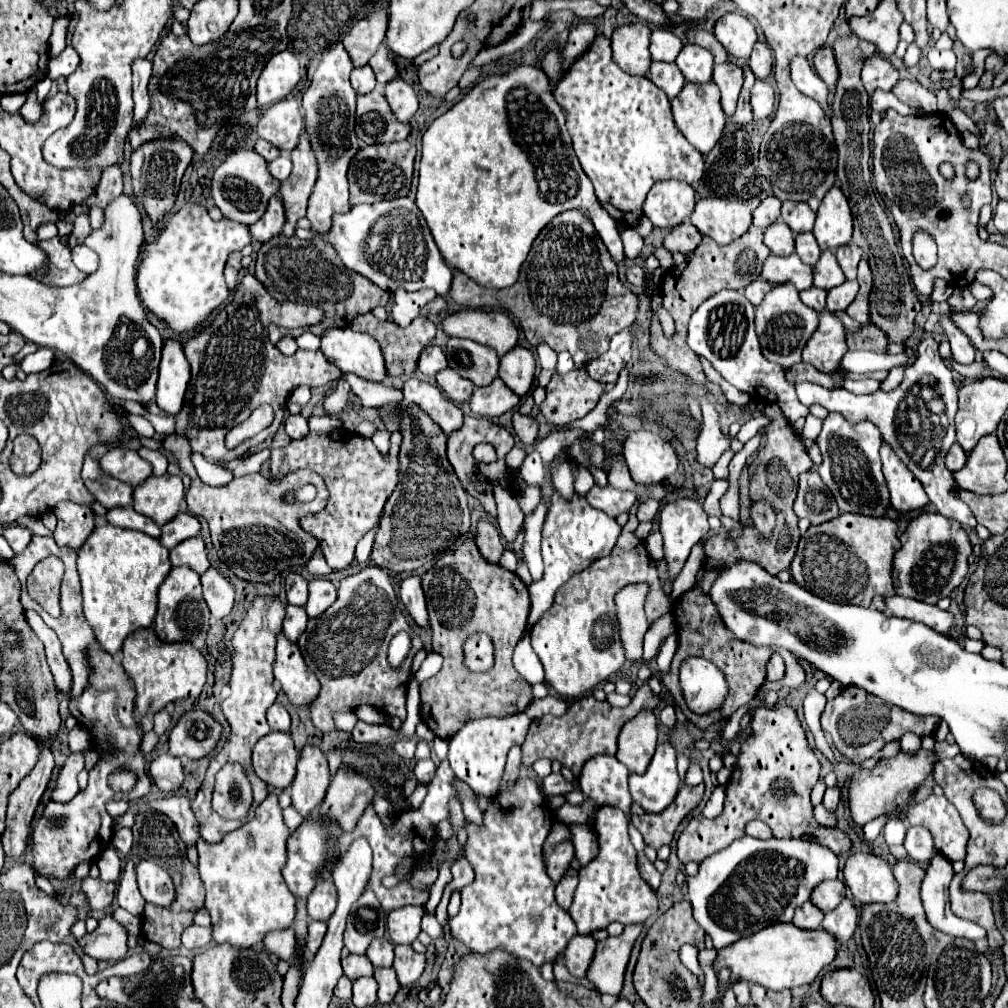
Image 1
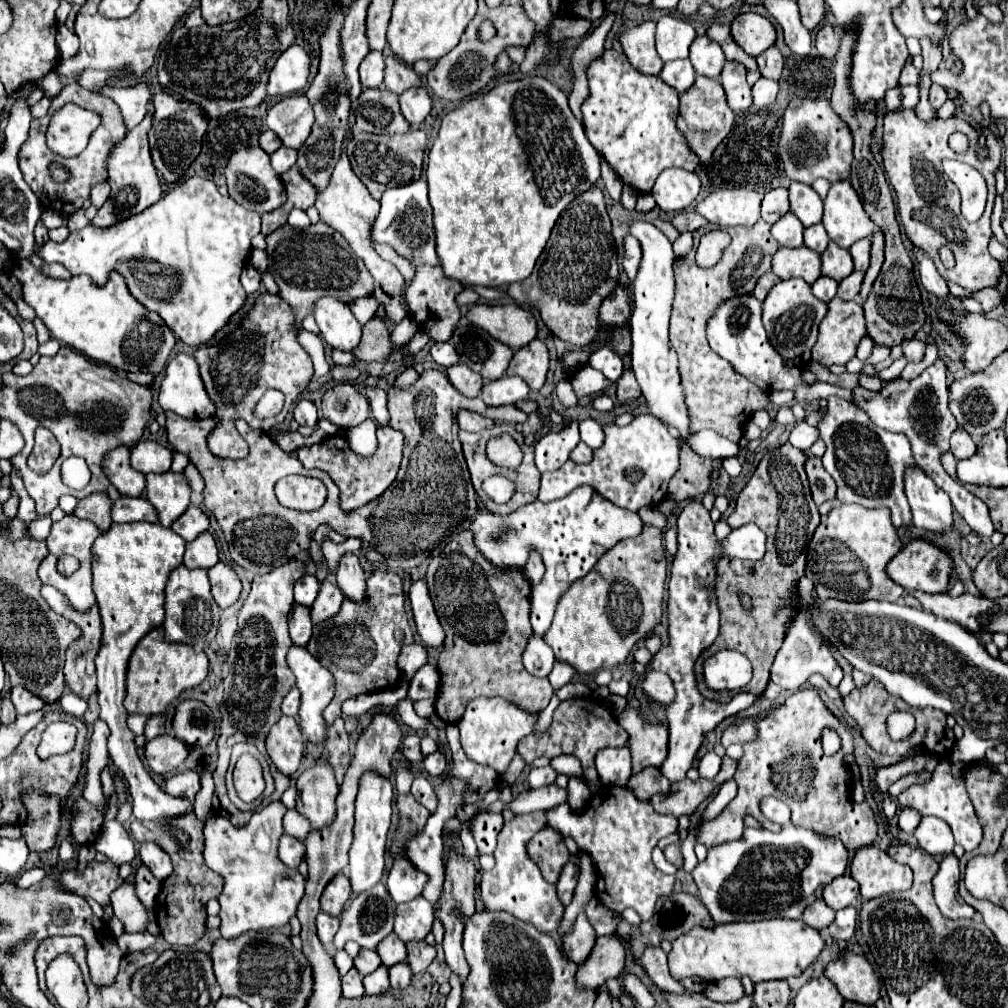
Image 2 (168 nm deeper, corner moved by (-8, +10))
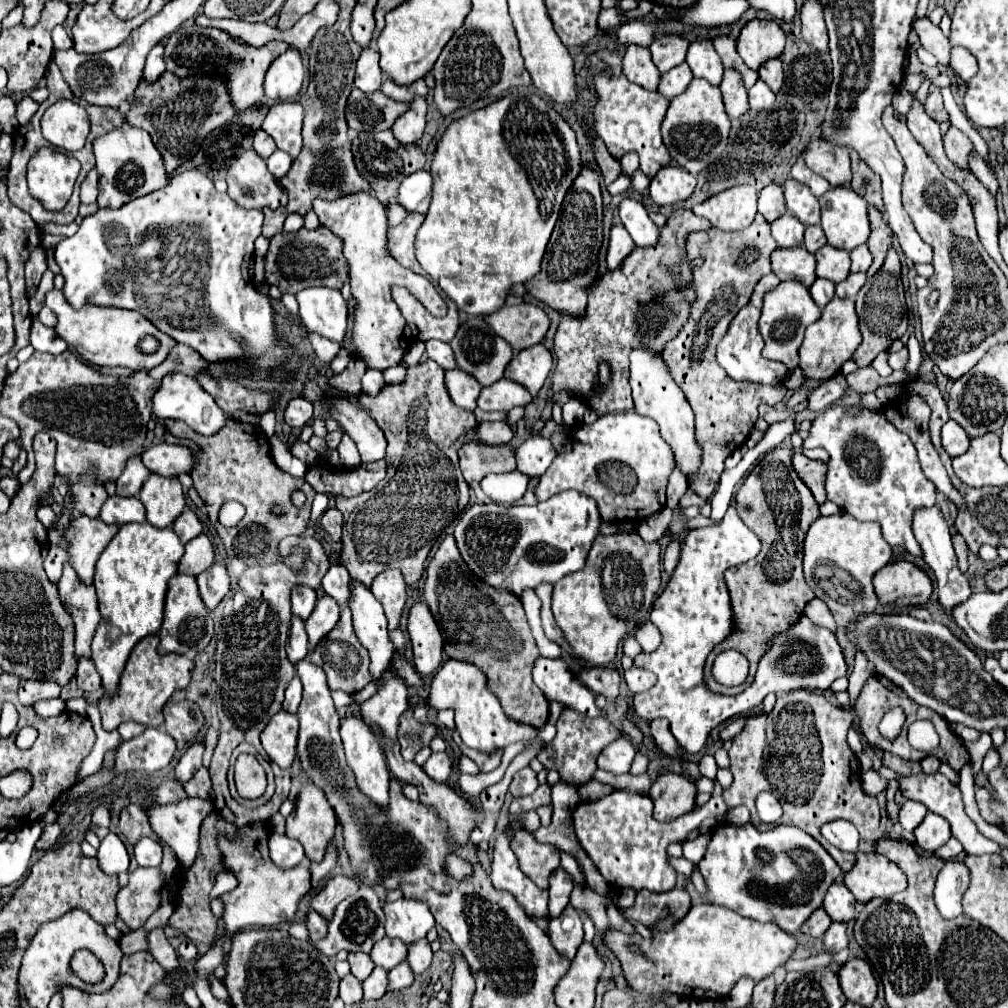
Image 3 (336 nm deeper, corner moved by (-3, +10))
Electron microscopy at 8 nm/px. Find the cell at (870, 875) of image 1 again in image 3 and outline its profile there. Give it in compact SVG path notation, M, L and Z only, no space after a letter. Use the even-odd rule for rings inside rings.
M859 852L855 866L843 878L861 904L873 898L891 898L907 888L907 876L903 876L901 868L881 854Z

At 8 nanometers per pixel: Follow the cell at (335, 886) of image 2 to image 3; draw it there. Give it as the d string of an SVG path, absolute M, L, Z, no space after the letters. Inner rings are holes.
M333 876L325 882L325 886L313 896L311 908L319 912L325 920L331 920L337 904L345 900L347 896L355 894L359 890L359 884L349 876Z

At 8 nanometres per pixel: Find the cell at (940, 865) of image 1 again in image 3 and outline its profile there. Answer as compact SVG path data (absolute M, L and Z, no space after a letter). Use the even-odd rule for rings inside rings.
M947 860L935 884L935 904L943 918L961 914L961 898L969 888L969 868L959 860Z

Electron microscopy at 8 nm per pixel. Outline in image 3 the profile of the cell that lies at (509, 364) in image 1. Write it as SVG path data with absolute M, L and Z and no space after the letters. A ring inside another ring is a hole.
M537 344L533 348L521 350L513 356L511 364L507 366L505 378L525 386L529 390L529 394L535 398L547 380L551 364L553 364L551 352L543 344Z

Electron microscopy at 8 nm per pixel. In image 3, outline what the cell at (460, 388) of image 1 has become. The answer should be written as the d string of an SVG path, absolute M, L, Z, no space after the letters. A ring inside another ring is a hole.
M453 368L445 372L445 386L455 406L465 410L475 410L475 400L481 392L481 384L467 372Z

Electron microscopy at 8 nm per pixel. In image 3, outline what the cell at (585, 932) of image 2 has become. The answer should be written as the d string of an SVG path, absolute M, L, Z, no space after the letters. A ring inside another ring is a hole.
M571 904L561 912L561 916L549 922L549 938L561 956L573 960L577 948L583 942L583 924Z

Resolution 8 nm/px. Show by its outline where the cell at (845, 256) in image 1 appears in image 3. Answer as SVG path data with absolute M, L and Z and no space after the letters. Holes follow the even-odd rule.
M861 244L851 252L851 272L867 272L871 266L871 252L867 244Z

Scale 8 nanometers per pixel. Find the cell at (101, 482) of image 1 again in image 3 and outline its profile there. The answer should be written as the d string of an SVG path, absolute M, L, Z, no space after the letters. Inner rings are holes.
M139 456L131 458L127 462L127 468L123 470L123 474L117 478L117 494L119 496L137 496L149 474L151 474L151 470L147 470L147 466L141 462Z

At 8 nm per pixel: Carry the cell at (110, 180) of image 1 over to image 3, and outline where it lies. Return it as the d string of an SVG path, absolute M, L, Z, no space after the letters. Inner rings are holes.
M159 42L147 56L147 64L145 64L145 74L143 80L157 80L163 72L165 72L165 60L163 60L163 52L165 46Z

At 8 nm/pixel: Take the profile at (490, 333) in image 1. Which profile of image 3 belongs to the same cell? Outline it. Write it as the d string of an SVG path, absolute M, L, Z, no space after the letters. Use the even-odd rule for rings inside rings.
M537 304L503 306L495 316L487 316L485 320L491 324L495 334L511 344L515 352L539 344L549 330L549 318Z

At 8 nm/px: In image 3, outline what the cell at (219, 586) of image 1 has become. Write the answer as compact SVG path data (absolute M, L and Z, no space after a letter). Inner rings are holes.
M213 564L205 572L197 576L197 586L199 586L199 596L203 604L213 610L223 596L229 592L229 576L223 564Z

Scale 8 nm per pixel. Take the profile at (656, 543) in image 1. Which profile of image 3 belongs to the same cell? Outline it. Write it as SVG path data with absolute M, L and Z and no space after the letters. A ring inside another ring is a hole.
M671 542L671 544L667 546L667 550L665 550L665 562L663 562L667 574L673 574L675 566L677 566L677 562L679 562L679 554L681 554L681 544L679 544L679 542Z

